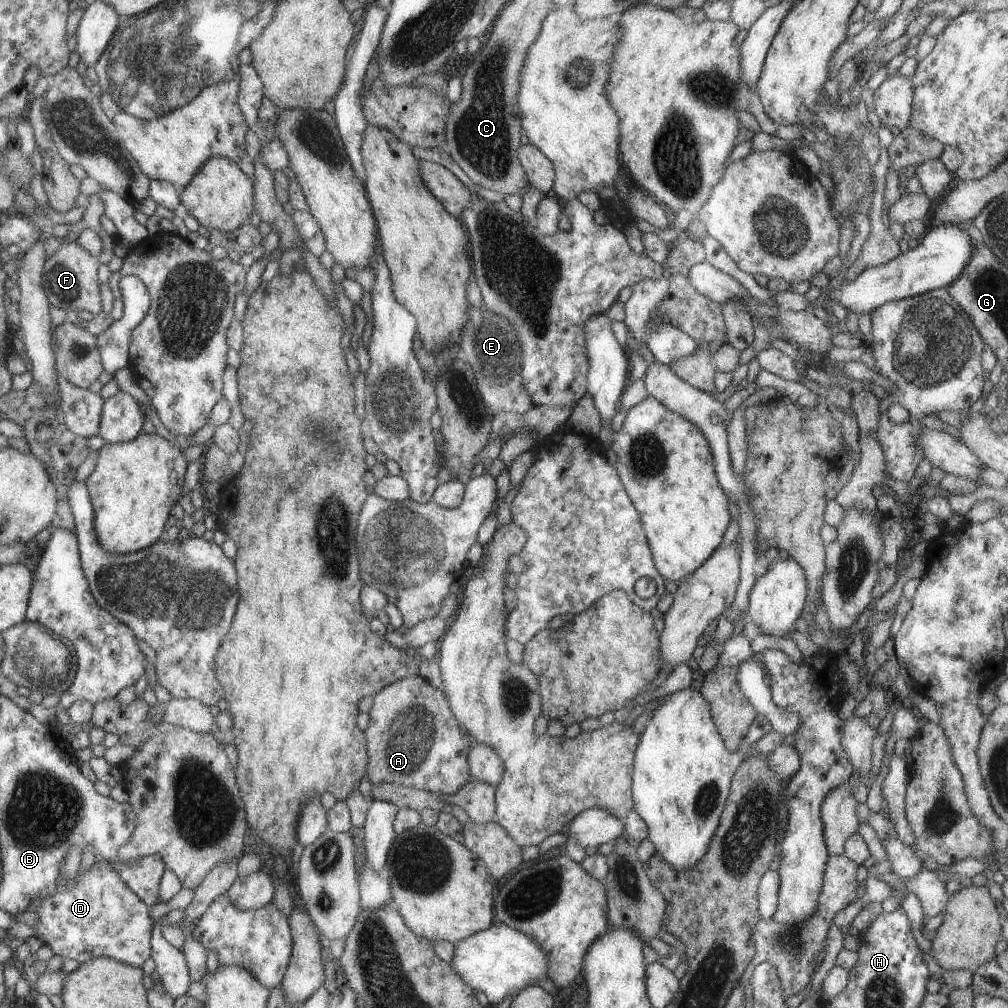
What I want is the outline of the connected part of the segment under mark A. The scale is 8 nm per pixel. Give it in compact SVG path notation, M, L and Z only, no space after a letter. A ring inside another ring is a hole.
M409 676L392 682L372 696L368 725L364 730L370 784L395 784L451 796L471 780L467 754L472 739L459 728L442 691L433 688L421 676ZM431 738L455 738L455 770L443 770L443 750L431 746Z

